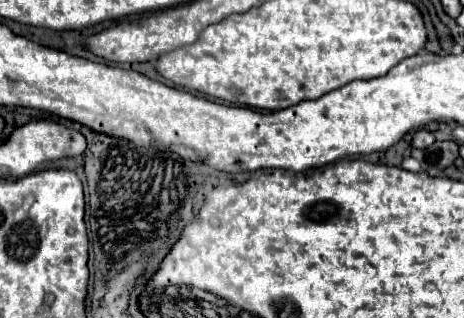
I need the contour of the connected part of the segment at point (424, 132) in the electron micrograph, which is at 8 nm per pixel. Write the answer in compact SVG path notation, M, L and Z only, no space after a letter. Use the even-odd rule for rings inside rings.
M421 129L415 133L415 139L413 139L413 149L427 149L431 143L435 141L433 133L429 129Z

